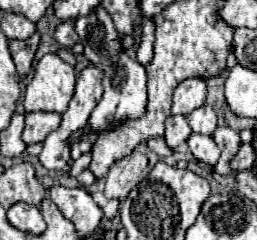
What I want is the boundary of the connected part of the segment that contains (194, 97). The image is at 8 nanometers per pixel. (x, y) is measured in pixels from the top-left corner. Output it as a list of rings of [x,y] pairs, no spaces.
[[[190,78],[178,84],[174,90],[174,100],[172,100],[172,114],[182,114],[188,116],[192,110],[204,106],[206,100],[206,82],[202,78]]]

